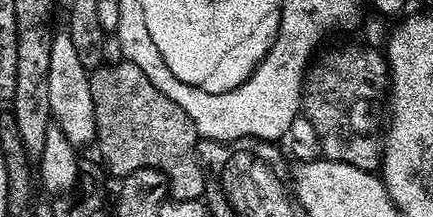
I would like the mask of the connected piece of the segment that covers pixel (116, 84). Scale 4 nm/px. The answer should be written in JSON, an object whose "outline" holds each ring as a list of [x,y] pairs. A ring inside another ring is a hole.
{"outline":[[[125,59],[113,63],[103,63],[91,72],[90,86],[92,87],[92,107],[96,115],[96,131],[98,132],[96,150],[98,149],[99,155],[102,156],[102,158],[100,158],[101,164],[105,166],[111,174],[114,172],[116,175],[115,178],[124,178],[137,169],[158,169],[166,176],[169,196],[175,201],[197,201],[203,196],[201,194],[202,192],[207,192],[208,178],[205,169],[202,167],[202,162],[198,159],[197,148],[200,138],[198,132],[194,130],[192,119],[188,119],[188,115],[184,115],[184,111],[180,111],[180,107],[176,107],[176,103],[172,103],[172,99],[168,99],[168,95],[156,91],[156,87],[152,87],[152,83],[148,83],[148,75],[144,75],[144,71],[140,71],[140,67],[136,67],[136,63]]]}

